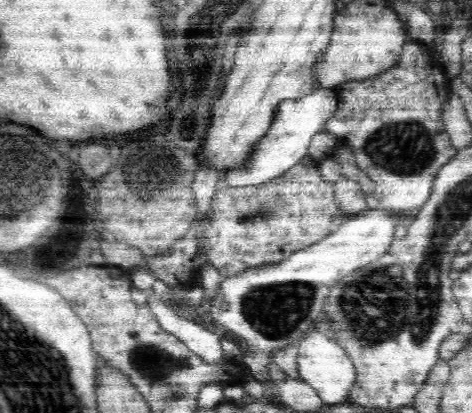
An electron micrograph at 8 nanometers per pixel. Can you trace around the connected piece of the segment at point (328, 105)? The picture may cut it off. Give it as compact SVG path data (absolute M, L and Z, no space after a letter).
M317 87L313 93L296 100L285 100L275 109L275 119L265 137L257 141L253 147L247 165L241 169L231 169L221 173L220 186L245 187L262 184L275 179L297 165L305 155L308 155L309 142L315 133L324 129L324 123L335 115L339 107L337 89Z

